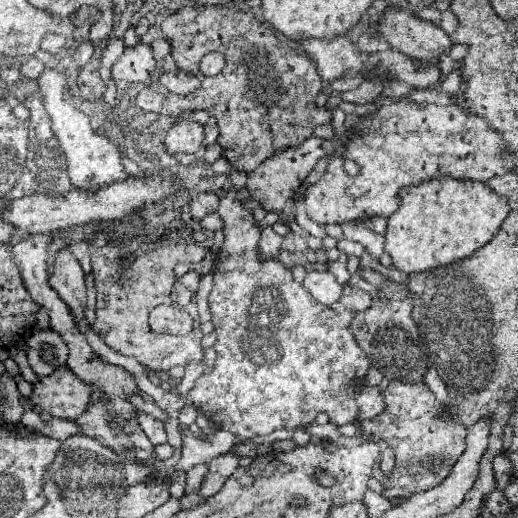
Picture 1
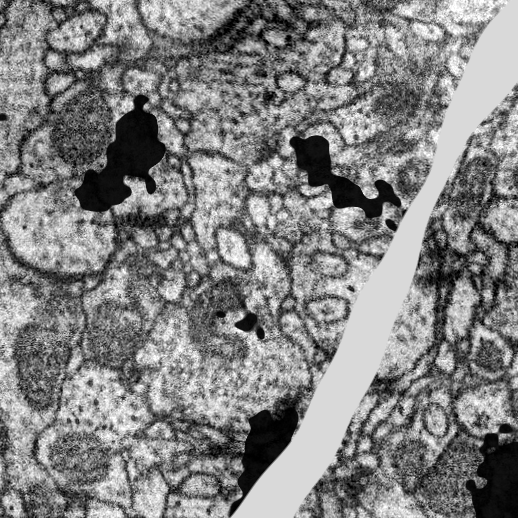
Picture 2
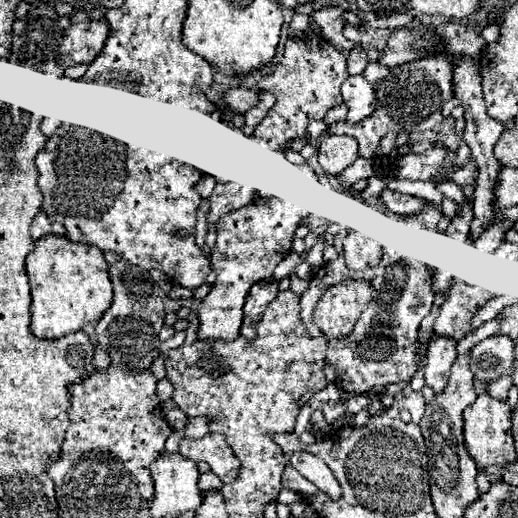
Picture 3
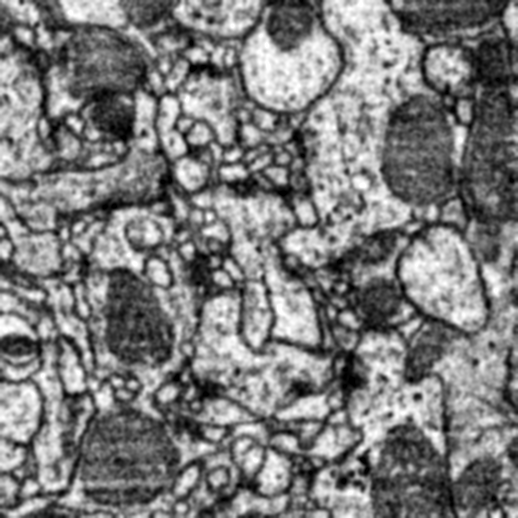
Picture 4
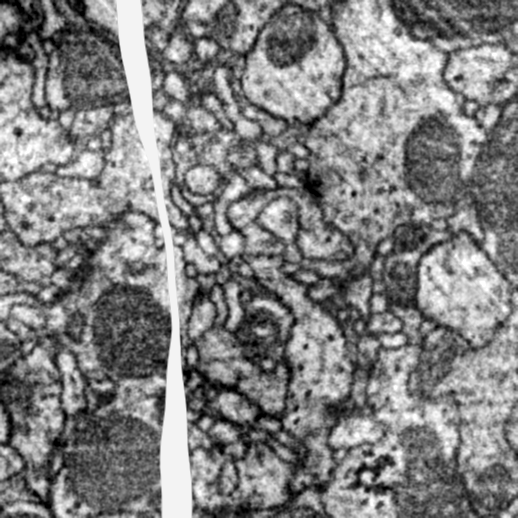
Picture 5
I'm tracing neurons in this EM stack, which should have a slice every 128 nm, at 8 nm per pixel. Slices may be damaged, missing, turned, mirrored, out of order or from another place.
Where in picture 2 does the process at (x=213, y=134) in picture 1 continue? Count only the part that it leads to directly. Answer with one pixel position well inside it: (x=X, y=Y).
(x=371, y=115)

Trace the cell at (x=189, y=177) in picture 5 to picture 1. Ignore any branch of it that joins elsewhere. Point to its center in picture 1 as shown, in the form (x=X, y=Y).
(x=184, y=138)

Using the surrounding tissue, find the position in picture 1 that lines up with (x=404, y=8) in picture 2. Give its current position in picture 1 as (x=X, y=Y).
(x=98, y=17)

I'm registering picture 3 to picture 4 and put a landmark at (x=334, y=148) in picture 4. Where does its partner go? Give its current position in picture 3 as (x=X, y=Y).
(x=175, y=172)

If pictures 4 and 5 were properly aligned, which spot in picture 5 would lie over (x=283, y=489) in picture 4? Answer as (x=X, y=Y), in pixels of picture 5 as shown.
(x=292, y=488)

